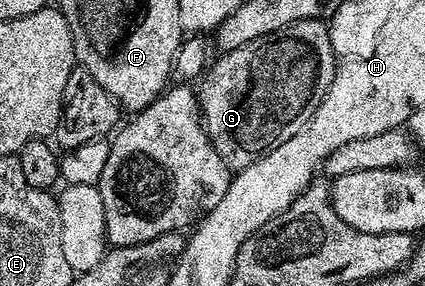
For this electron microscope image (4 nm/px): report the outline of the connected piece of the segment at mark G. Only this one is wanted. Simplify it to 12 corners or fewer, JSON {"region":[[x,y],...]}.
{"region":[[296,21],[209,64],[197,96],[227,167],[308,125],[330,29]]}

